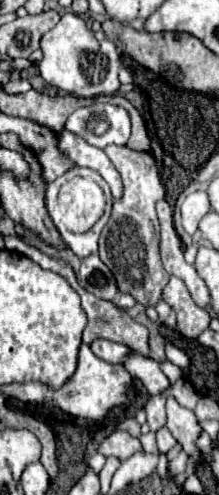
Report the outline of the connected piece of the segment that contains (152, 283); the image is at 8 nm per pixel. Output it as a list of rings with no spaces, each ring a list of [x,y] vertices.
[[[110,144],[104,148],[106,156],[120,172],[124,192],[120,200],[112,204],[112,216],[106,230],[100,234],[98,254],[100,260],[112,270],[120,294],[130,294],[138,304],[156,306],[162,300],[162,290],[168,284],[170,274],[160,262],[160,222],[156,216],[156,202],[164,198],[164,186],[160,180],[160,168],[152,154],[136,152],[128,146]]]

